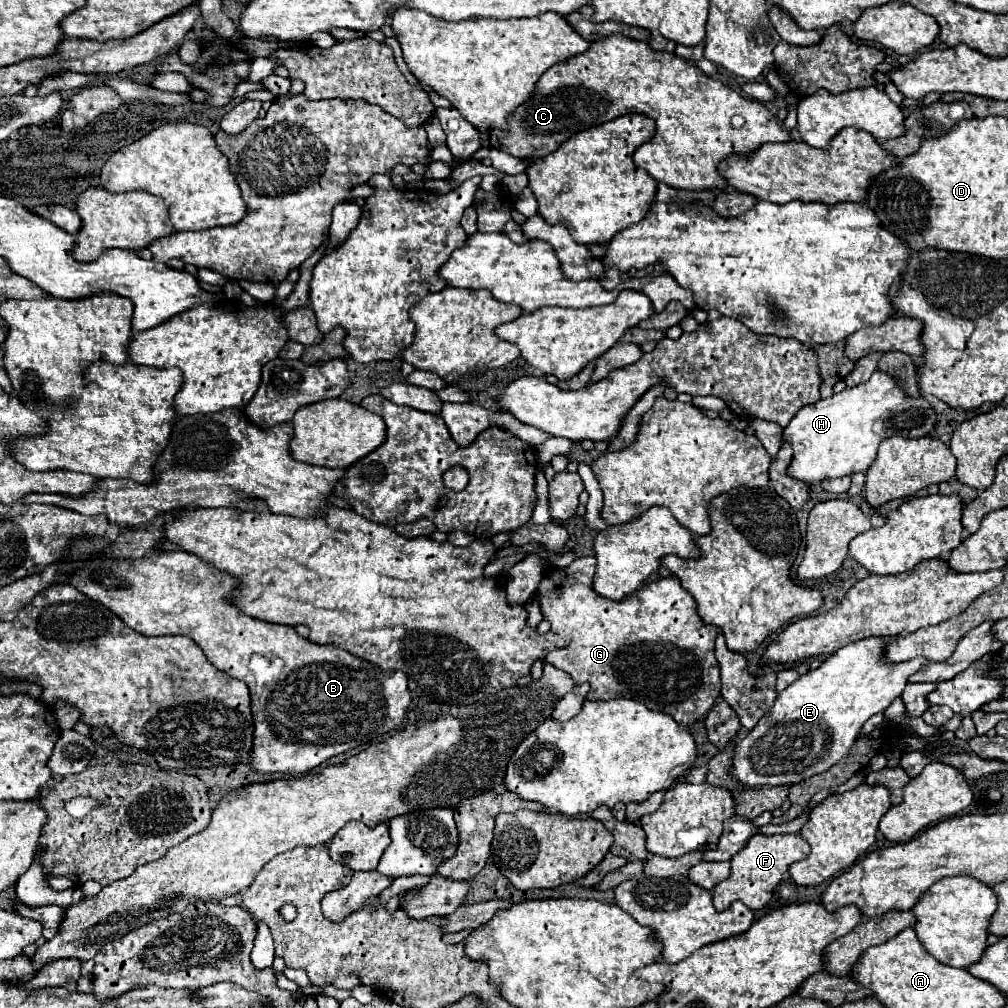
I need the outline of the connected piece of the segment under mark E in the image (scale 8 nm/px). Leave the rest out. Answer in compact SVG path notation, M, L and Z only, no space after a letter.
M864 639L838 649L818 669L778 693L772 709L758 725L736 741L730 777L748 787L792 785L818 775L848 755L862 725L902 695L908 677L924 667L926 659L888 665L882 661L884 639Z

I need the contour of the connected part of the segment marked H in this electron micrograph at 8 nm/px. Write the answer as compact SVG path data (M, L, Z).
M876 371L866 383L846 387L842 393L798 409L782 431L782 443L790 443L794 451L786 473L804 483L820 483L866 471L884 439L892 435L924 437L934 429L936 421L938 417L924 397L908 399L894 379Z

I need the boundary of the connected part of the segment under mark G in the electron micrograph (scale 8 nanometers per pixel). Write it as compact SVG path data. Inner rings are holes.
M662 577L660 581L640 587L622 601L606 599L594 593L592 585L584 585L584 581L578 585L578 579L568 579L566 583L544 579L536 593L544 619L552 623L552 633L570 637L568 647L550 651L544 661L570 673L570 677L578 683L588 681L588 699L608 701L626 697L642 701L652 711L672 715L674 721L682 725L692 725L710 711L716 697L720 695L720 675L714 657L714 639L718 635L718 627L706 625L700 619L694 597L680 585L678 577Z

